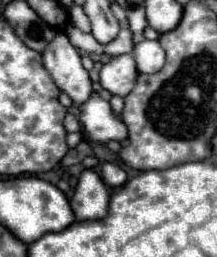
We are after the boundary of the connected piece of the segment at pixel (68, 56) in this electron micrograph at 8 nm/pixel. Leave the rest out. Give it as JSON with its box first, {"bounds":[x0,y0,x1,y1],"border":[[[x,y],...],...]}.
{"bounds":[42,34,92,106],"border":[[[58,34],[42,54],[44,66],[56,86],[66,92],[76,106],[82,106],[92,96],[92,82],[80,62],[78,50],[70,44],[66,34]]]}

